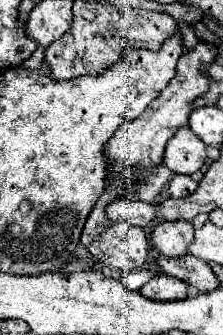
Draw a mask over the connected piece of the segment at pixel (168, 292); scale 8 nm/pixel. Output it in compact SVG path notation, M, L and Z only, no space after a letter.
M157 274L153 276L141 290L145 298L159 300L159 302L171 302L171 300L183 300L189 296L189 288L183 280L167 274Z

